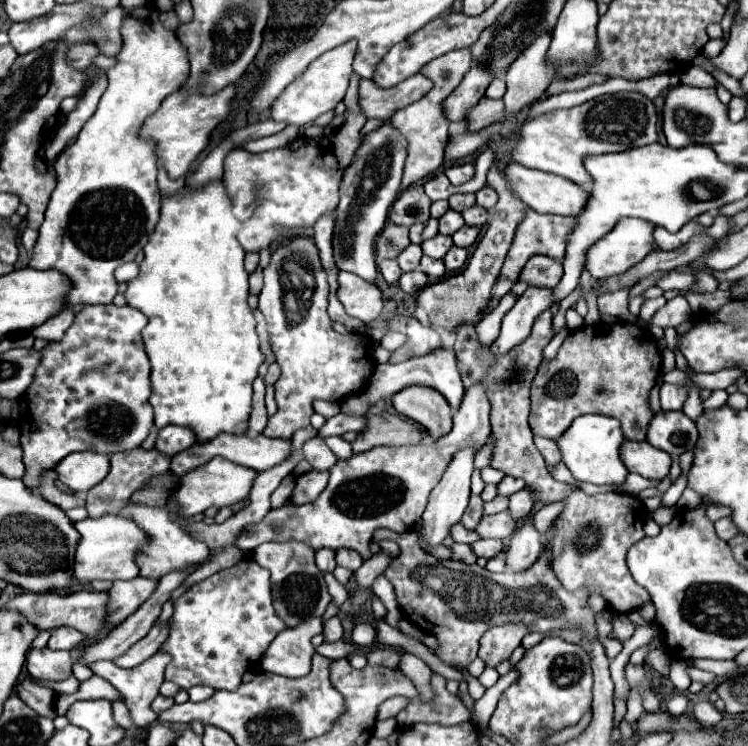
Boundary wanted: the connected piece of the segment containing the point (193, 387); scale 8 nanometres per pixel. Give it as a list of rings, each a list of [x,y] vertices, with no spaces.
[[[223,179],[217,181],[209,181],[201,187],[181,187],[179,191],[175,191],[173,195],[163,195],[161,197],[161,217],[157,221],[155,231],[149,237],[149,243],[145,245],[143,253],[145,259],[139,265],[139,277],[127,283],[125,289],[125,301],[129,307],[137,307],[139,311],[143,311],[149,319],[147,327],[143,329],[143,343],[145,343],[145,351],[147,357],[151,361],[151,387],[153,387],[153,395],[151,395],[151,407],[155,411],[155,427],[165,427],[165,425],[187,425],[195,431],[197,441],[209,441],[215,435],[219,435],[221,431],[227,433],[235,433],[235,425],[249,419],[249,407],[251,407],[251,383],[253,379],[259,375],[259,365],[265,361],[265,355],[261,353],[261,343],[259,343],[259,335],[255,329],[255,317],[253,311],[247,305],[247,297],[249,297],[249,273],[245,271],[245,251],[237,241],[237,233],[241,231],[243,223],[247,221],[249,215],[235,215],[235,205],[225,189]]]

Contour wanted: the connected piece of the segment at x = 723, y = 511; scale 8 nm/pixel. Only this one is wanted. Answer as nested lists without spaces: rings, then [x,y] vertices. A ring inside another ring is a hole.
[[[711,503],[711,505],[707,507],[707,517],[709,517],[711,521],[717,521],[717,519],[721,519],[721,517],[729,517],[729,515],[731,515],[731,509],[725,507],[725,505]]]

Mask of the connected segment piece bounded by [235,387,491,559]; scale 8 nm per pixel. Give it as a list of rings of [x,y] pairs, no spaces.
[[[471,387],[461,407],[453,413],[453,429],[439,441],[425,437],[413,447],[375,447],[365,453],[357,453],[347,461],[337,461],[331,467],[329,485],[321,495],[307,505],[283,505],[281,509],[271,509],[259,523],[247,525],[241,531],[235,545],[241,551],[253,551],[265,541],[297,539],[309,543],[313,549],[353,549],[363,559],[369,559],[369,541],[375,529],[409,531],[409,527],[421,519],[425,511],[429,493],[441,481],[445,467],[451,463],[453,455],[465,447],[479,451],[489,439],[489,401],[481,387]]]

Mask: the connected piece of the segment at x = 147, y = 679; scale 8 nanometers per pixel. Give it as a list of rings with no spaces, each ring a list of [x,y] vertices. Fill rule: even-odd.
[[[157,651],[153,657],[149,657],[145,663],[141,663],[141,665],[137,665],[137,667],[133,667],[133,669],[121,669],[121,667],[117,667],[115,663],[109,663],[109,661],[105,661],[105,663],[95,663],[93,667],[91,667],[91,671],[95,673],[95,675],[99,675],[99,677],[103,677],[105,681],[109,681],[117,691],[121,691],[121,695],[125,697],[125,701],[127,701],[127,707],[129,707],[129,711],[131,711],[131,719],[133,719],[133,723],[137,725],[137,727],[149,727],[149,723],[151,721],[155,721],[155,713],[151,711],[151,701],[157,697],[157,693],[159,693],[159,687],[161,687],[161,683],[163,683],[163,673],[165,673],[165,667],[167,667],[167,663],[171,661],[171,655],[167,655],[167,653],[163,653],[163,651]]]

